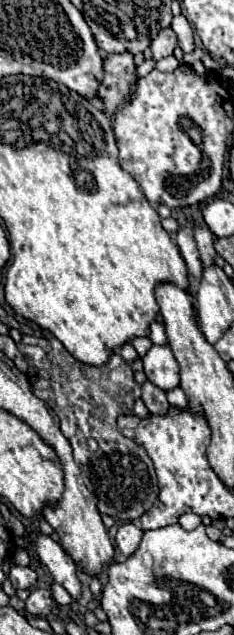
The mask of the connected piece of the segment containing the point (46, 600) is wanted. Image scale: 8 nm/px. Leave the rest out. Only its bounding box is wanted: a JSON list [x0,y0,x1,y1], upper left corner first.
[26,589,54,617]

